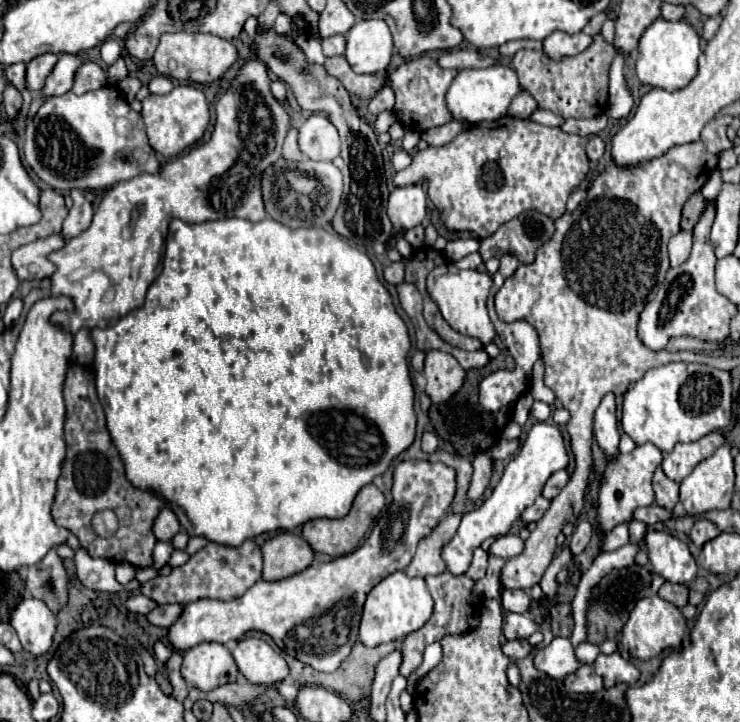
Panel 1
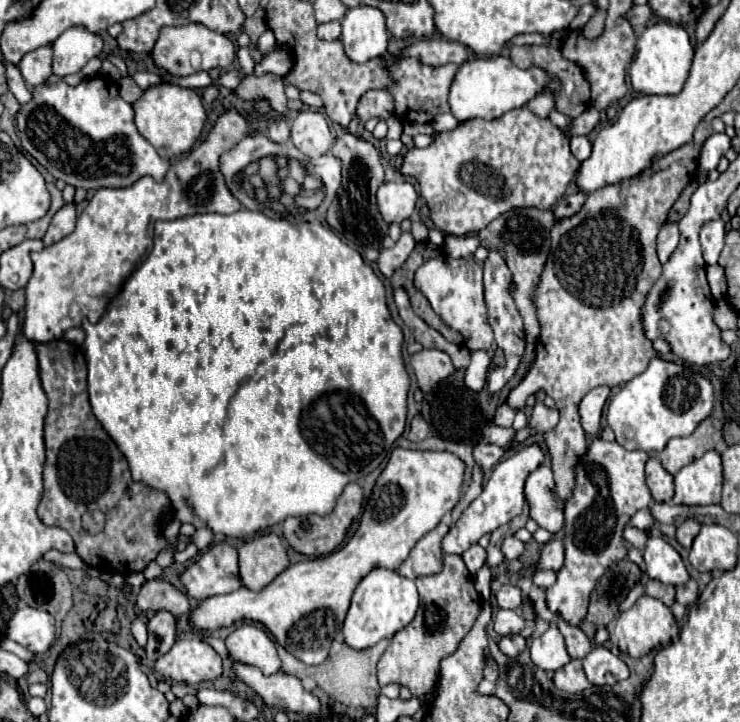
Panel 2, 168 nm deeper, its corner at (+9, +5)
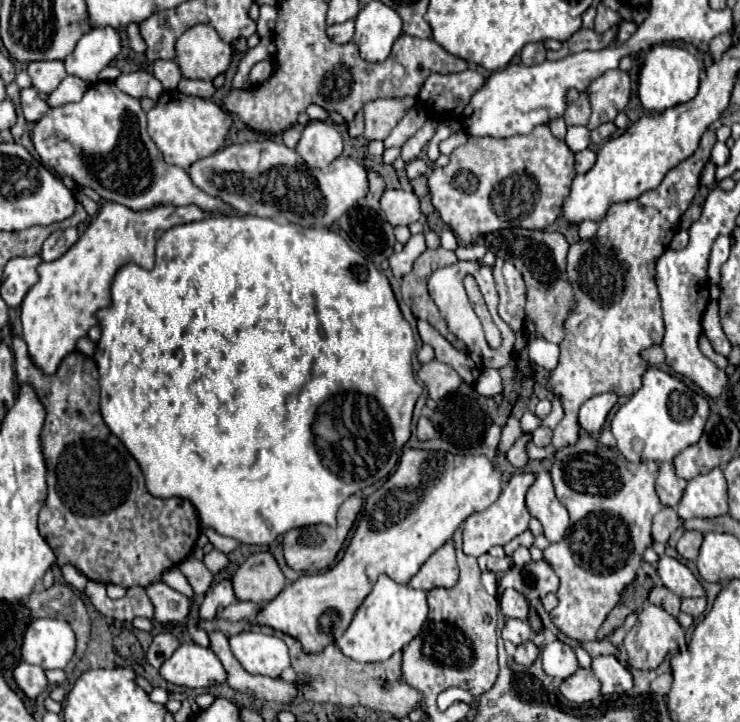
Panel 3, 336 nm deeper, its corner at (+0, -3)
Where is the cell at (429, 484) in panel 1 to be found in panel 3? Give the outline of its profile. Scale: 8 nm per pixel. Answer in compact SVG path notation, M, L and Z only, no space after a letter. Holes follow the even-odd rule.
M404 449L398 469L366 499L364 513L338 565L330 567L330 571L302 575L296 583L282 589L274 601L266 603L254 617L254 623L292 635L308 653L322 651L346 631L356 609L382 573L396 583L408 583L424 561L452 539L468 515L490 507L500 493L502 471L486 455Z

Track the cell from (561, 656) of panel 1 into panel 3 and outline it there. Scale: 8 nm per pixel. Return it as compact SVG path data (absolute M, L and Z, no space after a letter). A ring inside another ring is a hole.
M554 639L544 647L542 665L544 665L544 671L554 679L566 679L578 669L578 661L572 647L558 639Z

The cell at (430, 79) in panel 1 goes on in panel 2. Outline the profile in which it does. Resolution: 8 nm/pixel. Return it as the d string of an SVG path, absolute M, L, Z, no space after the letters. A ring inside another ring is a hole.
M399 57L389 67L389 77L393 83L387 89L395 103L395 117L399 121L409 121L409 123L431 123L435 115L447 113L449 111L447 93L449 93L449 87L451 87L451 81L457 69L459 67L455 63L447 63L441 67L429 67L429 65L423 65L415 57Z

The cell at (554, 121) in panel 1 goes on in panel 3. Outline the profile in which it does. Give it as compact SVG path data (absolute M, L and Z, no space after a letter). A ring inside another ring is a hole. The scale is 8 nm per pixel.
M568 127L566 133L566 145L570 147L570 151L582 151L586 149L590 143L590 131L586 127Z

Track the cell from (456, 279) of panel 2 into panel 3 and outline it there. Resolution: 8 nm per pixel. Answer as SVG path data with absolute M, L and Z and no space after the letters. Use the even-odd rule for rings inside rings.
M458 261L454 265L448 265L448 267L442 267L442 269L436 269L428 281L428 291L430 291L430 297L434 299L434 303L438 305L442 317L446 319L448 323L448 329L466 343L468 347L468 355L472 357L472 361L480 367L480 369L502 369L504 365L508 365L512 361L512 355L514 355L514 341L516 341L516 335L514 331L500 319L496 307L498 307L498 293L496 293L496 285L494 285L494 277L492 277L492 269L478 263L478 261ZM472 273L474 279L478 281L478 287L482 289L482 295L484 295L484 301L488 305L488 311L494 319L494 323L498 325L500 333L502 333L502 347L500 349L490 349L486 339L484 339L484 331L482 331L482 323L480 319L476 317L468 297L466 297L466 291L464 291L464 285L462 285L462 279Z

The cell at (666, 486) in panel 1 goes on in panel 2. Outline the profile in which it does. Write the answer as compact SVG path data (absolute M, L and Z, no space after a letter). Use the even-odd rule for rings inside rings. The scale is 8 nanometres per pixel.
M649 457L645 473L647 473L647 487L653 499L659 503L671 503L673 501L673 475L667 473L655 457Z

